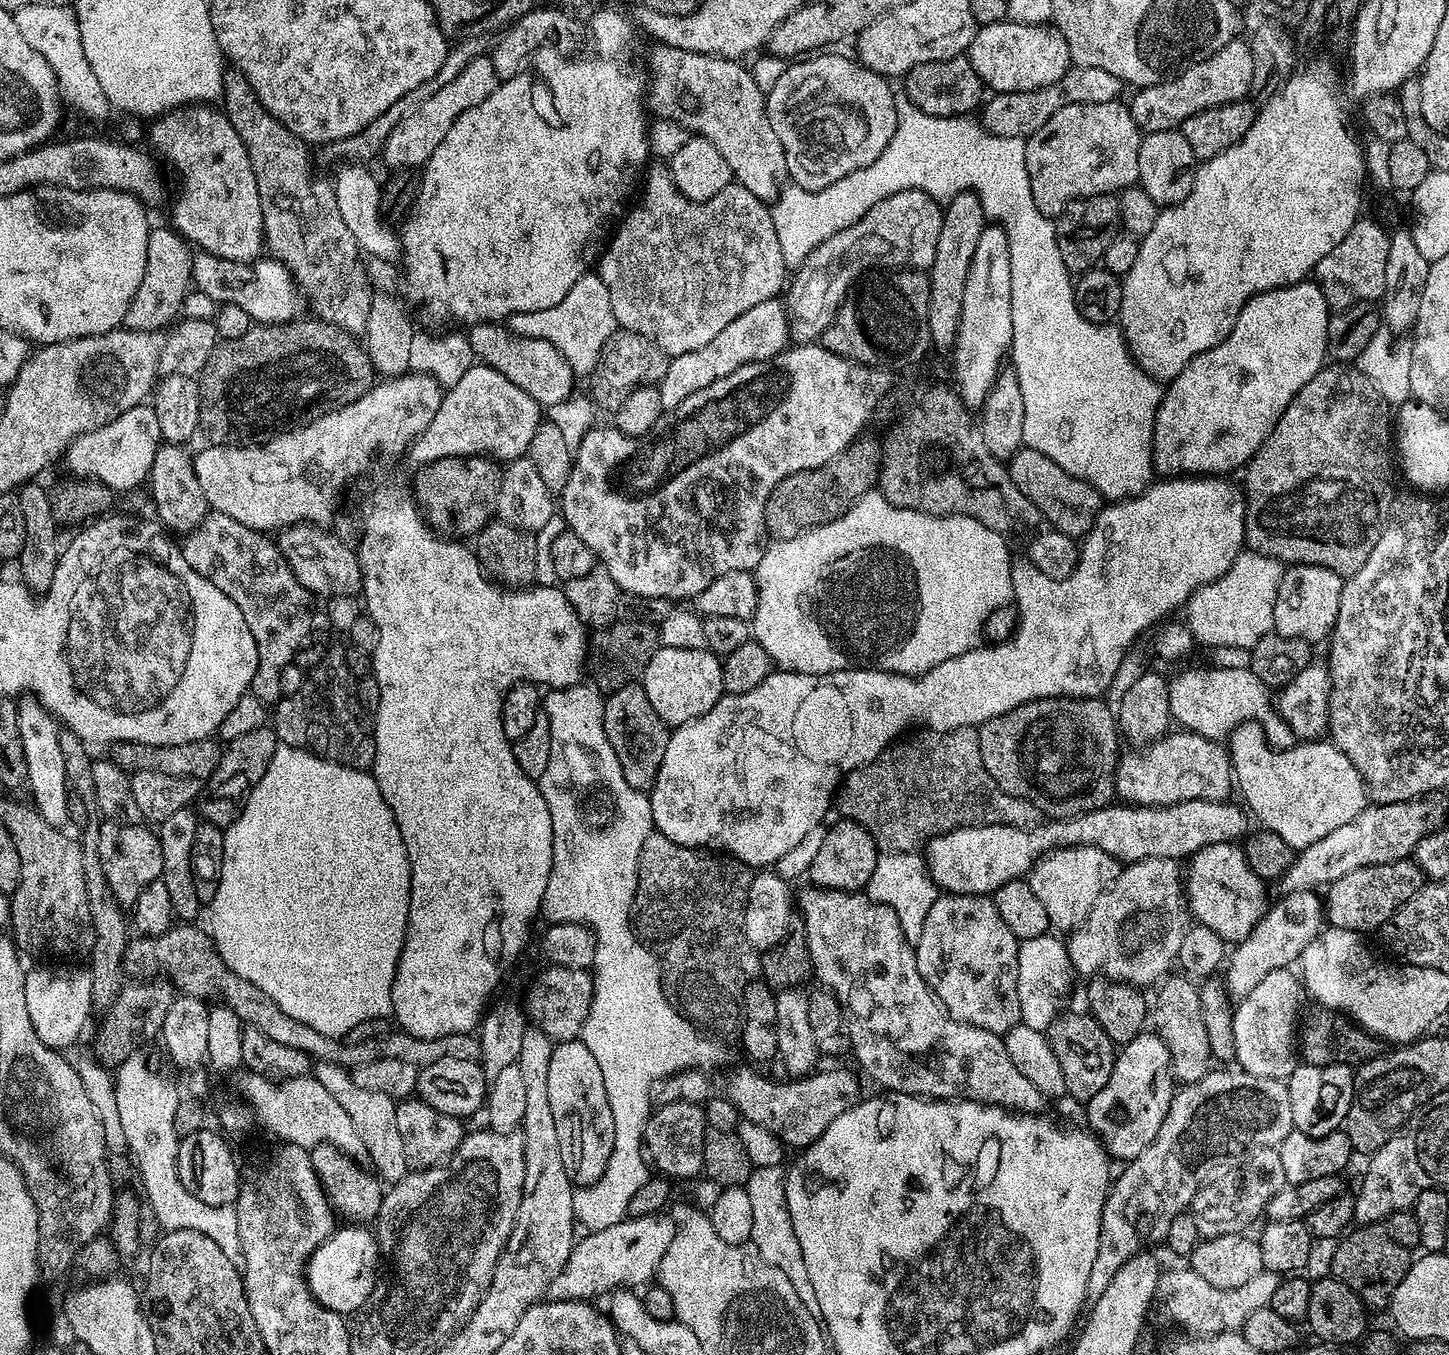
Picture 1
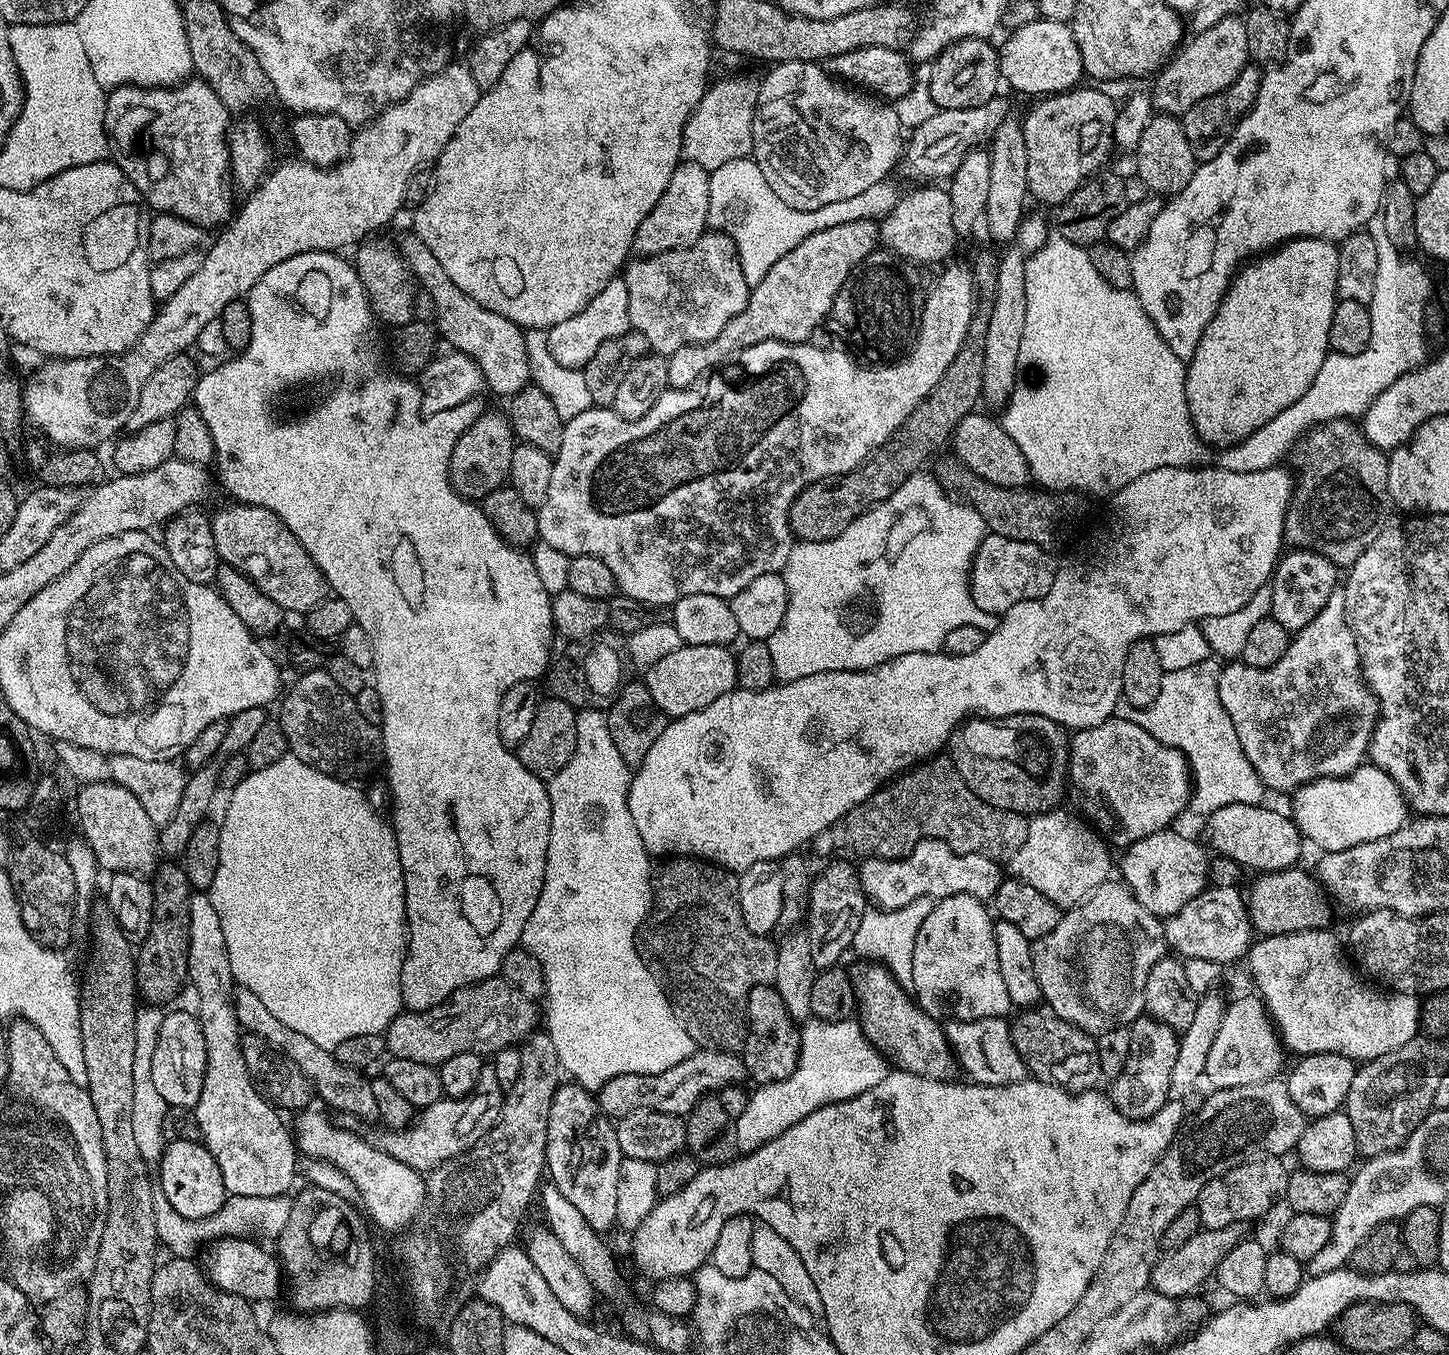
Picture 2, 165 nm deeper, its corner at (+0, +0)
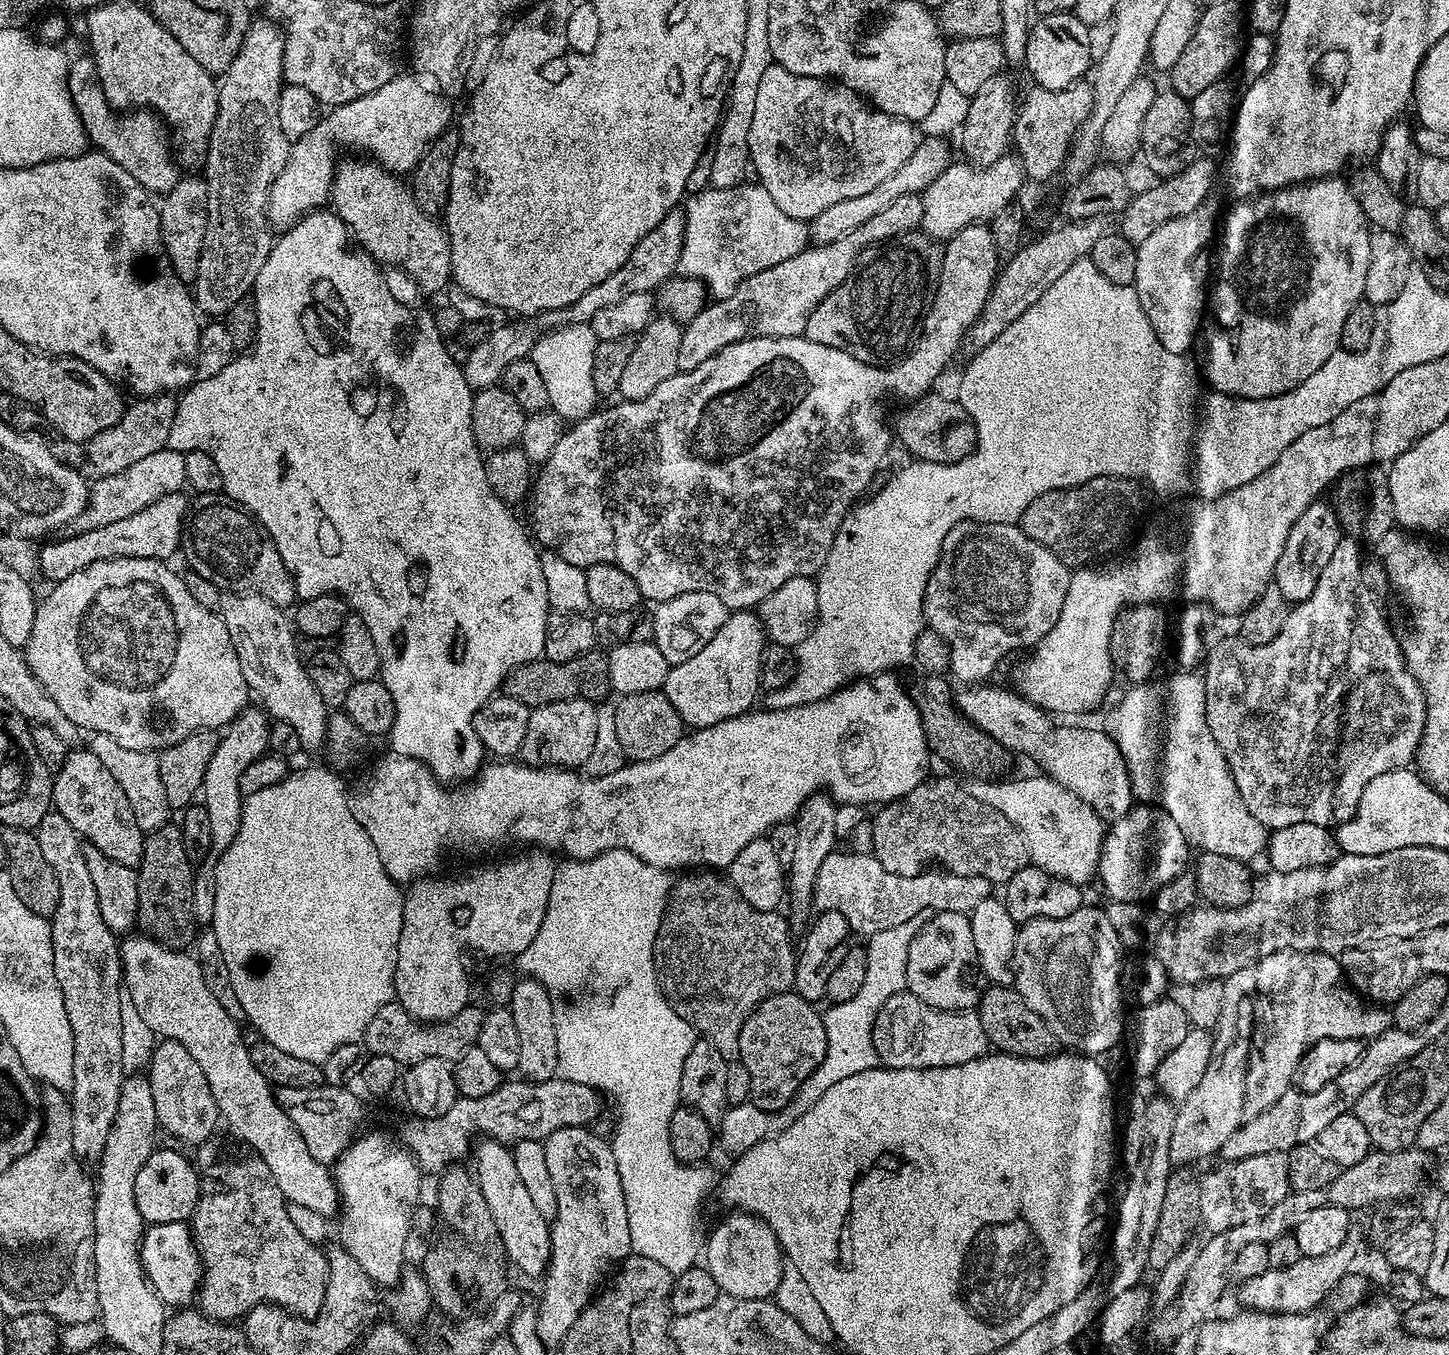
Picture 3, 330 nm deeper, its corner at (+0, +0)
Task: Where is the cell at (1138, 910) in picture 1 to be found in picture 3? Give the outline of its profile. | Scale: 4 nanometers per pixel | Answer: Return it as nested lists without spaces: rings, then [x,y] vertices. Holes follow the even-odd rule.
[[[1081,906],[1070,914],[1070,918],[1054,918],[1053,920],[1029,920],[1019,925],[1012,959],[1011,979],[1018,994],[1038,1014],[1047,1020],[1052,1033],[1061,1045],[1069,1044],[1069,1049],[1093,1058],[1099,1052],[1108,1052],[1126,1032],[1126,1016],[1124,1020],[1125,997],[1120,986],[1122,945],[1114,926],[1110,922],[1107,911],[1101,908]]]

